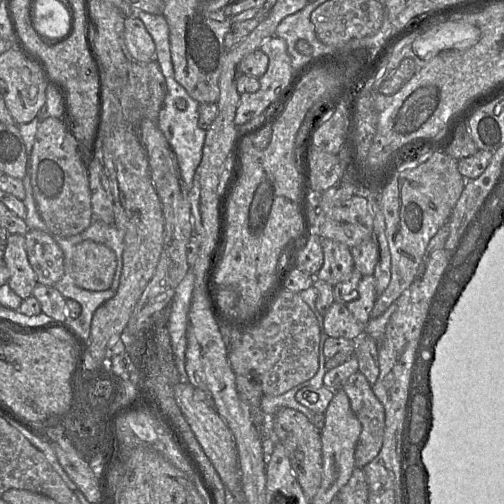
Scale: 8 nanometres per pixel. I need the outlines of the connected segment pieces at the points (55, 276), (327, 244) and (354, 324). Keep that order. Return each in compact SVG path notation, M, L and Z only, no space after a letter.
M28 229L24 237L27 257L37 283L54 286L65 273L64 255L59 245L51 234L38 229Z
M322 237L323 264L315 278L322 279L333 286L350 278L354 269L351 248L336 240Z
M334 301L325 311L324 329L327 336L353 340L365 331L365 325L356 320L346 303Z

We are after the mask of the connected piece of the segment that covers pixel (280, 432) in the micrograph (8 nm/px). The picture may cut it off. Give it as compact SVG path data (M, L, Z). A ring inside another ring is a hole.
M282 407L272 417L272 429L284 445L290 459L293 473L296 476L305 497L311 502L316 495L322 479L322 445L321 430L324 427L324 413L315 413L313 423L302 412Z

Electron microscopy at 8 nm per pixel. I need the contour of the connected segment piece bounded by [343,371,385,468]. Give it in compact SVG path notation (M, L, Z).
M357 371L343 386L350 406L360 422L361 432L355 448L355 467L363 468L379 453L385 427L385 411L365 376Z

